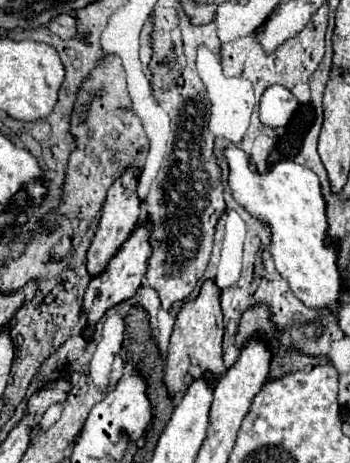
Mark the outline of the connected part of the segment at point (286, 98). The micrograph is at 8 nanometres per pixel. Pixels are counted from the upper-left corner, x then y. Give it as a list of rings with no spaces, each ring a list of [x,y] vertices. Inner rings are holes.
[[[272,85],[260,99],[260,121],[272,129],[285,128],[298,109],[296,97],[282,85]]]

